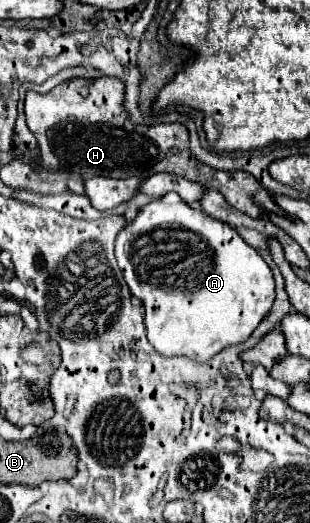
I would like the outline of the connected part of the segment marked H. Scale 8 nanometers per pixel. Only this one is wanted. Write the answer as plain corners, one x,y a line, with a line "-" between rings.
76,78
56,86
48,94
26,94
26,122
38,140
42,164
50,172
78,172
84,178
150,178
158,172
184,176
206,188
216,188
230,206
252,218
266,212
284,214
272,194
242,170
218,172
198,162
188,148
188,130
182,124
158,124
152,128
128,122
124,112
124,86
116,78

